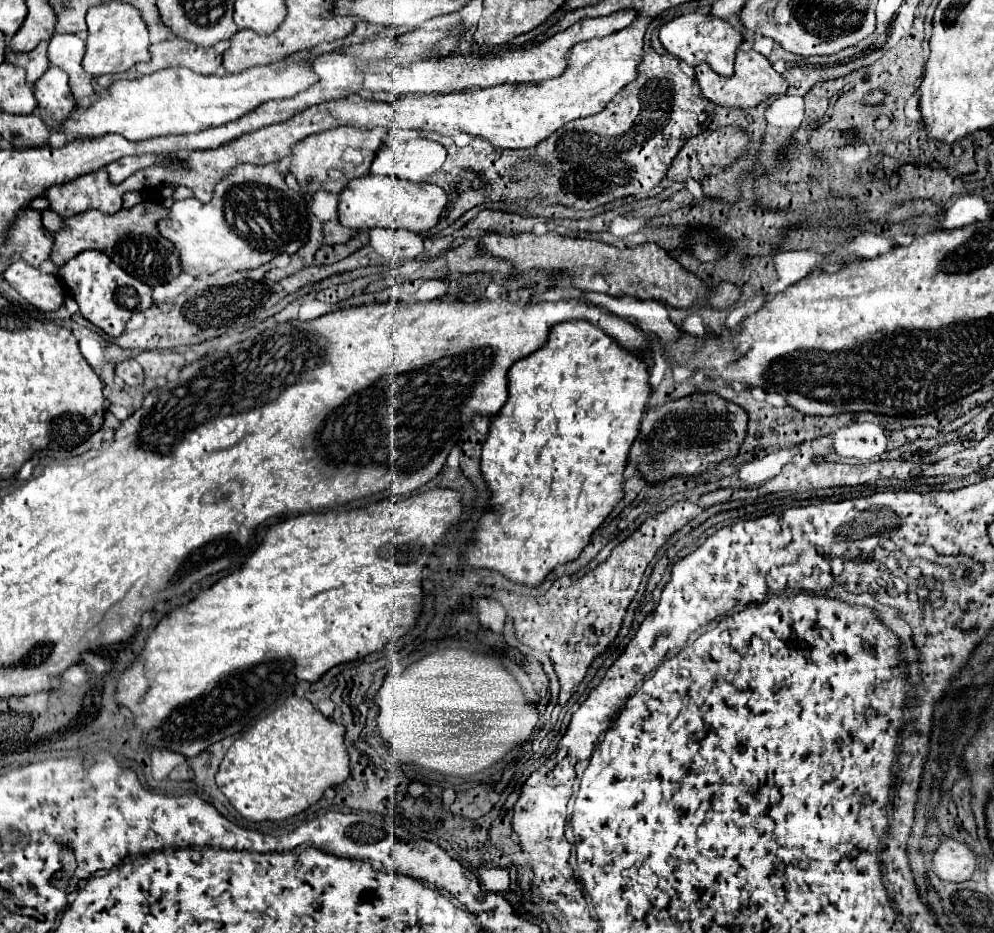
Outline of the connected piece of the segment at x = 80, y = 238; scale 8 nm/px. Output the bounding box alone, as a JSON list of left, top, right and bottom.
[50,201,182,287]

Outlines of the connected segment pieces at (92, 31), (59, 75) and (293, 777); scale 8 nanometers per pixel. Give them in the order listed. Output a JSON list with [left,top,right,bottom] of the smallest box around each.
[[82,1,150,77],[34,65,76,129],[216,695,350,821]]

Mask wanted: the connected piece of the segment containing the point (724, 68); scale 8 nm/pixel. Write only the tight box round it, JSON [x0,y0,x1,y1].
[660,13,742,77]

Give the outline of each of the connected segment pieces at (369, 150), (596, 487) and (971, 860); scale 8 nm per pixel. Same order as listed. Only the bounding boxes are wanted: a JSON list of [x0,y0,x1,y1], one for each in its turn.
[[290,125,390,193],[466,321,652,585],[934,839,978,883]]

